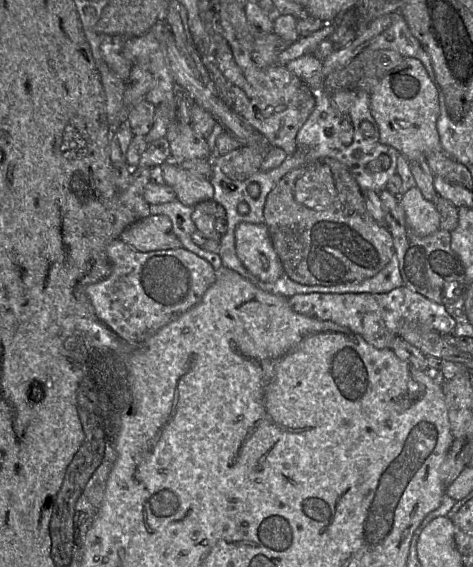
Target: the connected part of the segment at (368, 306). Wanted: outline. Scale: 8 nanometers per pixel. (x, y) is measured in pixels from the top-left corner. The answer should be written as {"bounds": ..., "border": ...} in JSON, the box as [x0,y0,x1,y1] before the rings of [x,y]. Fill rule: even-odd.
{"bounds":[288,285,456,349],"border":[[[405,285],[388,293],[296,294],[289,297],[288,302],[295,312],[344,326],[377,349],[390,348],[405,321],[415,323],[418,327],[427,327],[442,335],[452,334],[456,325],[455,319],[447,313],[444,305],[430,301]]]}

